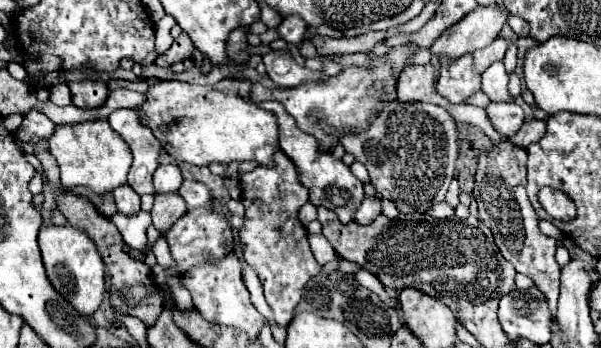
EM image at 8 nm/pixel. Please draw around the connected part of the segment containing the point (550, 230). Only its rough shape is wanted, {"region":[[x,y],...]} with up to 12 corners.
{"region":[[540,220],[542,234],[558,244],[566,238],[552,222]]}

